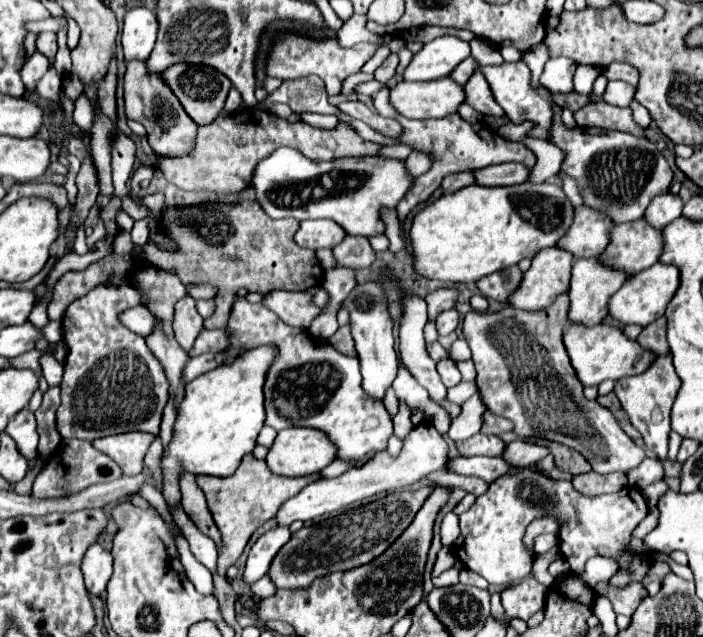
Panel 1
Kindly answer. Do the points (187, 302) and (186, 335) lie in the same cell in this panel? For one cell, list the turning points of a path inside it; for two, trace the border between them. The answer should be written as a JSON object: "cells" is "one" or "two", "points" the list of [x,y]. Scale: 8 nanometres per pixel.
{"cells":"one","points":[[185,319]]}

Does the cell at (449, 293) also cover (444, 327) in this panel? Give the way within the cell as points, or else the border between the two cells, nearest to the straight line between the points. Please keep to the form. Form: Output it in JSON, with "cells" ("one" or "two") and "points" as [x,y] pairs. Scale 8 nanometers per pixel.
{"cells":"two","points":[[434,321],[437,319],[437,316],[440,316],[440,313],[443,312],[443,310],[450,310],[451,308],[455,307]]}

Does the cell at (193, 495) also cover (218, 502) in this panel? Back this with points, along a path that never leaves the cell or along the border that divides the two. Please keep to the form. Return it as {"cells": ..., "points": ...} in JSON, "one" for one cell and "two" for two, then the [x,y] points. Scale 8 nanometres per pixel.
{"cells":"two","points":[[196,475],[196,483],[205,493],[209,510],[222,536],[223,547],[219,552]]}

